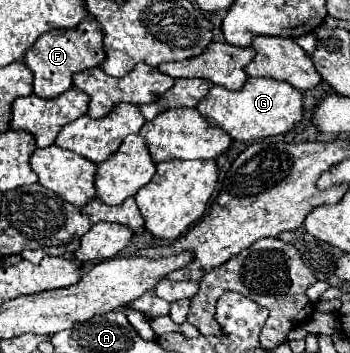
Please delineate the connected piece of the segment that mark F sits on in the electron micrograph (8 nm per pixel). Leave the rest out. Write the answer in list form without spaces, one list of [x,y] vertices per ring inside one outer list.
[[[83,19],[77,27],[73,29],[53,29],[49,33],[43,33],[25,53],[25,65],[33,71],[33,91],[39,97],[51,99],[67,89],[73,87],[71,77],[73,73],[91,69],[101,65],[105,53],[103,53],[103,39],[101,39],[101,29],[93,19]]]

